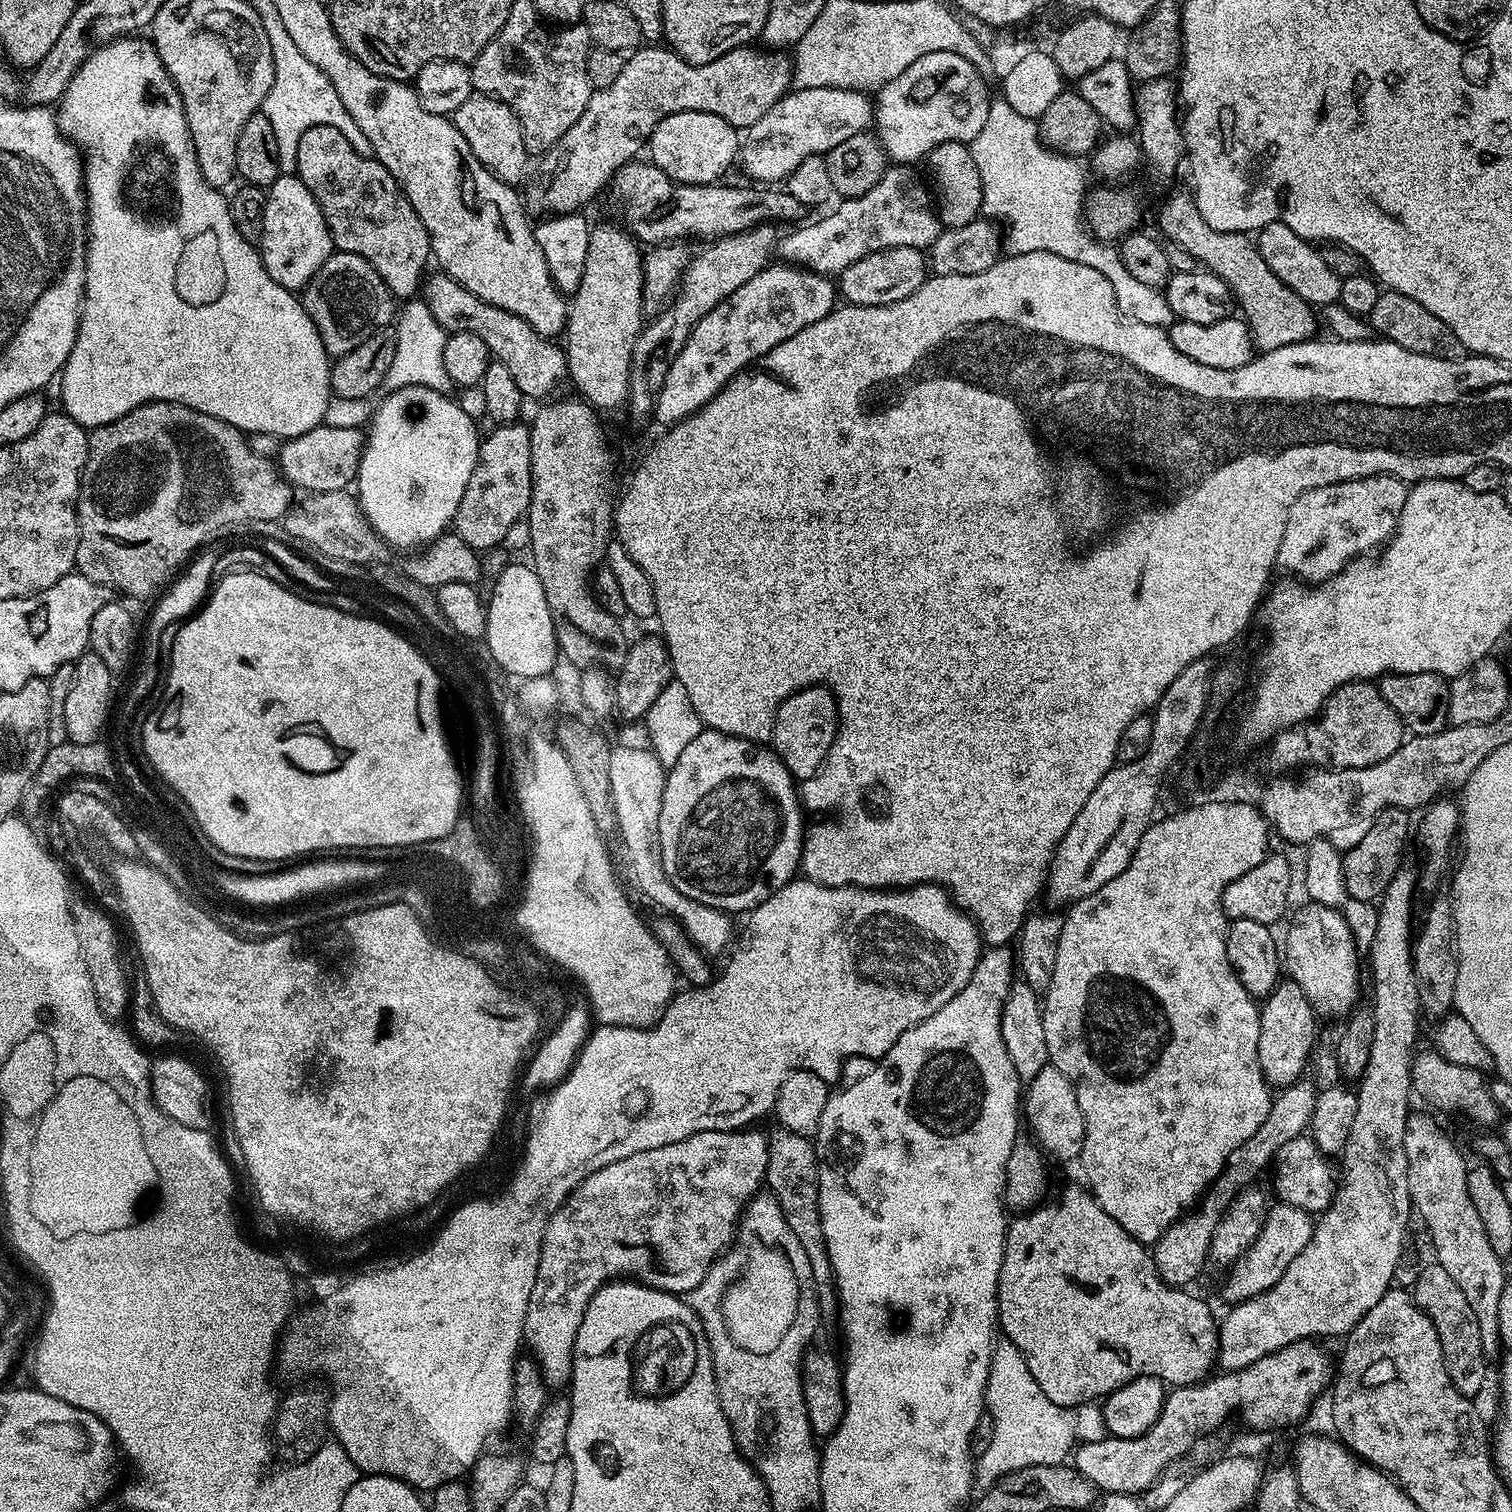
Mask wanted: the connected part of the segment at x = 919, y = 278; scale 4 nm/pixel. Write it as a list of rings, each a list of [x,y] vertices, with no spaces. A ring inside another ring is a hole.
[[[898,246],[897,248],[883,248],[877,252],[872,252],[866,258],[862,258],[858,262],[854,262],[850,266],[846,266],[844,272],[838,276],[838,292],[841,297],[844,296],[849,305],[855,306],[882,306],[883,304],[893,304],[902,298],[906,298],[910,294],[914,294],[914,290],[918,290],[925,282],[930,272],[930,264],[926,259],[925,253],[918,248],[907,248],[906,246]]]

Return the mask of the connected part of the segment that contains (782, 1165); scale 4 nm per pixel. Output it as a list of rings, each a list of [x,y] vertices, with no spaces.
[[[773,1126],[767,1129],[768,1137],[768,1169],[764,1175],[766,1188],[776,1197],[782,1214],[794,1230],[798,1242],[802,1242],[802,1250],[810,1258],[812,1281],[816,1283],[816,1300],[820,1304],[820,1315],[825,1321],[835,1321],[838,1316],[838,1301],[833,1287],[832,1267],[820,1225],[820,1207],[818,1206],[818,1157],[816,1145],[809,1137],[794,1134],[788,1128]]]

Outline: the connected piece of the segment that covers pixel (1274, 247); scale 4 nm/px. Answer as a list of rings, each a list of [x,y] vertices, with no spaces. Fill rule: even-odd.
[[[1270,222],[1265,228],[1259,229],[1255,233],[1254,243],[1256,249],[1262,254],[1266,266],[1274,270],[1298,298],[1302,298],[1313,306],[1323,306],[1326,304],[1335,304],[1340,299],[1341,278],[1334,270],[1330,270],[1323,257],[1322,251],[1315,243],[1304,240],[1290,226],[1282,222]]]

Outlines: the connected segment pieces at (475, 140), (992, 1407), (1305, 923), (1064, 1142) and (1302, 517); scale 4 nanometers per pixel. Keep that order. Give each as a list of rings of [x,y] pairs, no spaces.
[[[473,94],[450,117],[456,129],[470,142],[470,150],[478,158],[478,162],[485,164],[499,180],[515,185],[516,179],[524,172],[524,167],[530,163],[530,157],[524,145],[522,126],[509,104],[503,104],[492,96]]]
[[[1000,1343],[992,1353],[988,1385],[984,1391],[986,1412],[989,1417],[992,1415],[992,1441],[985,1446],[981,1456],[979,1453],[974,1464],[975,1483],[983,1486],[997,1484],[1002,1477],[1021,1472],[1026,1466],[1063,1464],[1078,1440],[1077,1413],[1050,1402],[1050,1398],[1042,1394],[1042,1386],[1034,1382],[1034,1374],[1030,1374],[1030,1366],[1018,1346]]]
[[[1304,902],[1299,906],[1301,908],[1293,914],[1292,925],[1284,940],[1282,936],[1283,967],[1321,1017],[1347,1017],[1350,1010],[1357,1007],[1360,960],[1362,964],[1361,953],[1352,941],[1350,926],[1346,926],[1346,920],[1337,908],[1315,902]]]
[[[1045,1066],[1027,1081],[1022,1096],[1022,1112],[1024,1116],[1028,1115],[1028,1124],[1036,1131],[1035,1139],[1047,1155],[1049,1152],[1056,1160],[1075,1161],[1079,1157],[1084,1145],[1082,1106],[1078,1106],[1078,1094],[1074,1094],[1074,1086],[1062,1070]]]
[[[1387,474],[1306,490],[1290,506],[1276,568],[1285,568],[1289,577],[1300,582],[1319,582],[1337,576],[1353,558],[1371,553],[1371,548],[1379,549],[1392,539],[1407,497],[1405,481]]]

